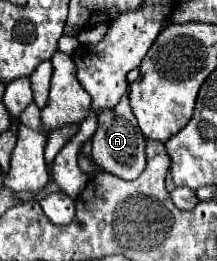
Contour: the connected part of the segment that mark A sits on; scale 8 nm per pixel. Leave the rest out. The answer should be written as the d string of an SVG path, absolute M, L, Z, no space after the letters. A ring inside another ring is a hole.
M127 95L121 99L117 109L113 109L113 111L115 113L97 113L99 129L91 139L91 143L93 143L91 159L97 167L97 171L111 173L115 177L131 181L131 179L137 179L145 171L145 165L147 165L145 137L141 137L141 129L137 129L137 119L133 117L133 113L129 109Z

